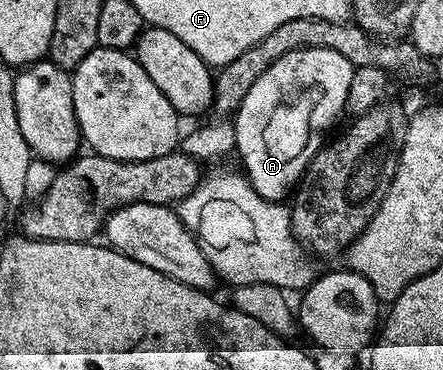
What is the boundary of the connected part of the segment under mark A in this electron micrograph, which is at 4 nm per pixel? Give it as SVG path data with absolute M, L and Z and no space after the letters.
M302 48L286 52L246 92L240 109L234 115L236 127L235 153L240 153L243 173L258 196L267 202L279 202L293 193L294 187L303 178L310 160L314 160L320 147L325 145L324 133L345 113L354 67L334 48Z

